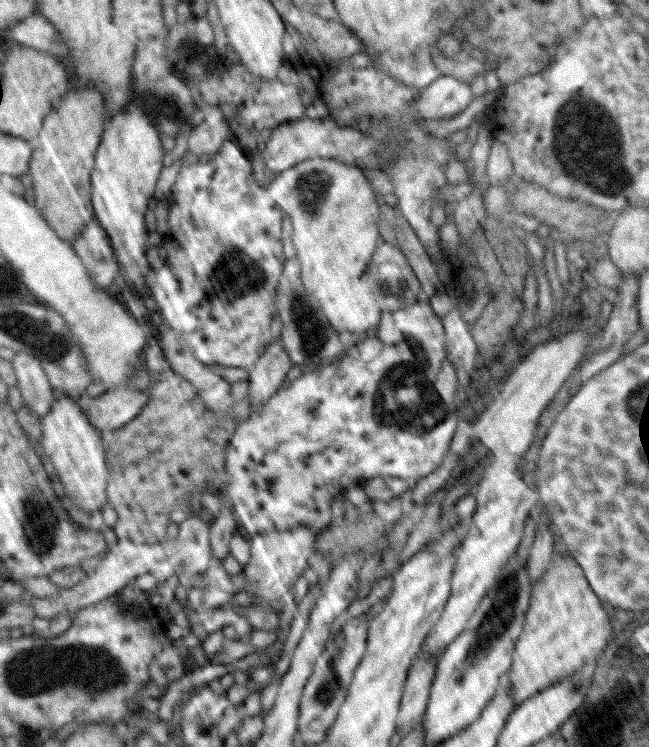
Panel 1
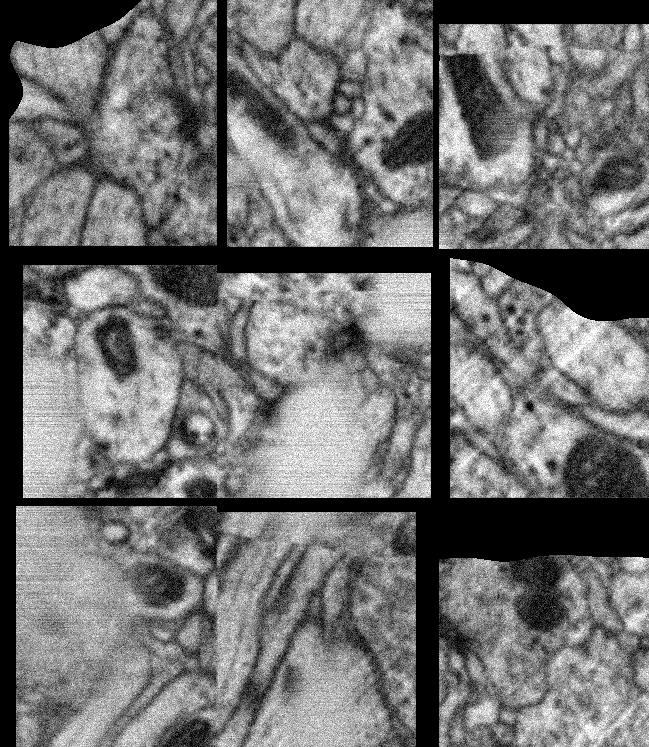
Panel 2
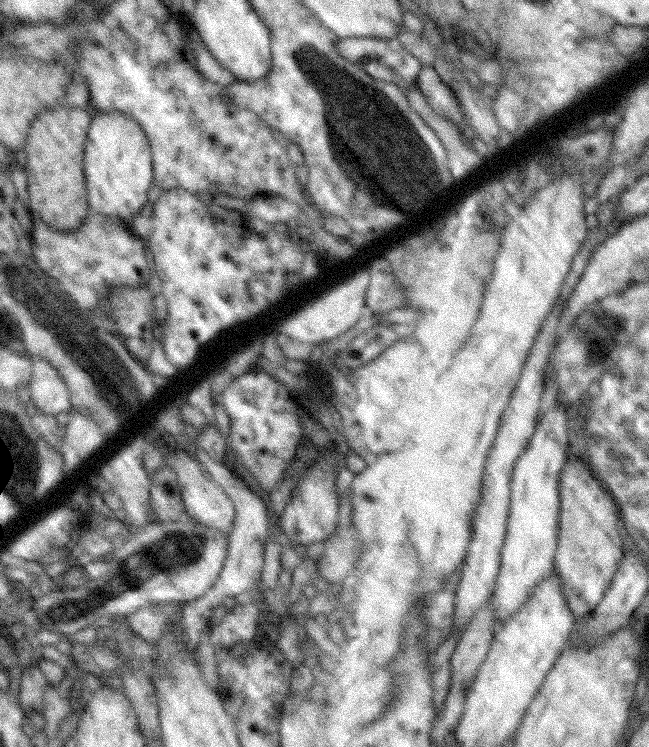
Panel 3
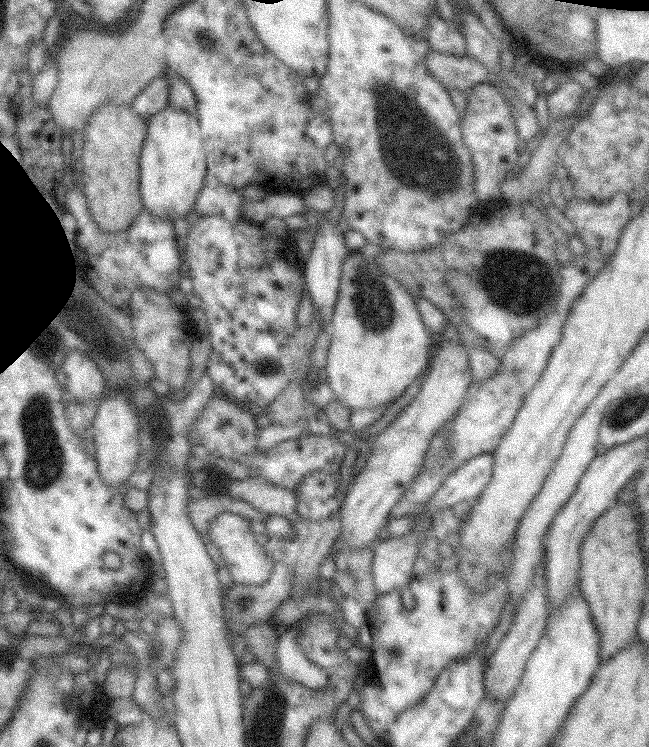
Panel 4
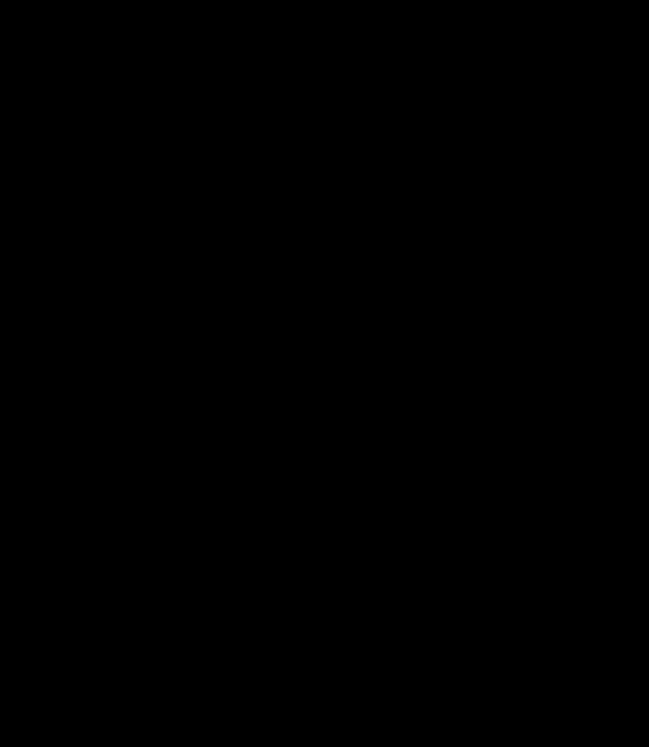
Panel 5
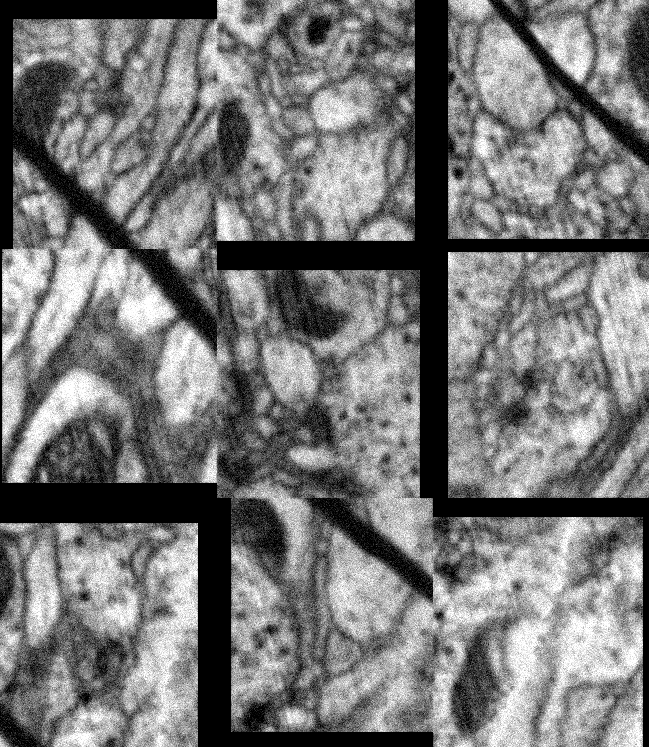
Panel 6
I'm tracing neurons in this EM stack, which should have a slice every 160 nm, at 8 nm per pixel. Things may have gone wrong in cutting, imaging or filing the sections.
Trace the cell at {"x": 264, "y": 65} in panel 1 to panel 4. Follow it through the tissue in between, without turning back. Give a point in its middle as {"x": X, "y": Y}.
{"x": 286, "y": 5}

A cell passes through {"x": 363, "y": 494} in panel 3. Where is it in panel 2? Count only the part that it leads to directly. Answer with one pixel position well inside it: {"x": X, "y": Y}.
{"x": 372, "y": 424}

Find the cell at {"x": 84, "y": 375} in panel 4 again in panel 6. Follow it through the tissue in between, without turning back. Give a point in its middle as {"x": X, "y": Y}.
{"x": 247, "y": 291}

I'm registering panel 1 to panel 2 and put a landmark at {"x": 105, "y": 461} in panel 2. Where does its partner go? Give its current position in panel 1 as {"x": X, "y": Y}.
{"x": 324, "y": 348}

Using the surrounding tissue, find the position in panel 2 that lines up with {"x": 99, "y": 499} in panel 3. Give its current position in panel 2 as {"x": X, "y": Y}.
{"x": 566, "y": 120}

